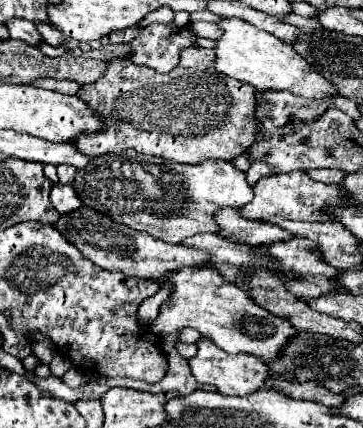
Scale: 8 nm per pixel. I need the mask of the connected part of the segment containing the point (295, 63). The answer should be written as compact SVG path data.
M223 18L219 26L225 30L225 34L221 36L221 40L215 42L217 72L251 84L255 92L287 90L307 100L325 100L329 96L337 96L337 88L329 80L317 74L309 66L309 62L305 62L305 58L301 58L301 54L297 54L289 44L277 40L269 32L259 30L253 24L237 20L237 18Z

